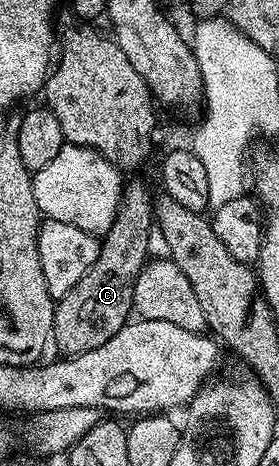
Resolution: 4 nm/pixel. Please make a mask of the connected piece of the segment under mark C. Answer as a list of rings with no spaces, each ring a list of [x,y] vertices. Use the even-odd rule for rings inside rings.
[[[130,179],[125,181],[120,206],[116,210],[116,218],[110,229],[101,237],[100,254],[96,258],[96,262],[92,262],[88,274],[84,274],[84,278],[80,278],[80,282],[76,282],[76,286],[72,286],[72,290],[68,290],[68,294],[57,297],[54,306],[52,340],[55,345],[58,343],[58,348],[62,351],[59,353],[77,354],[96,350],[96,346],[104,346],[104,342],[108,342],[108,338],[112,338],[112,334],[116,334],[116,330],[120,330],[131,319],[134,312],[136,278],[151,255],[150,237],[156,228],[154,202],[155,197],[150,196],[150,188],[144,181]]]

